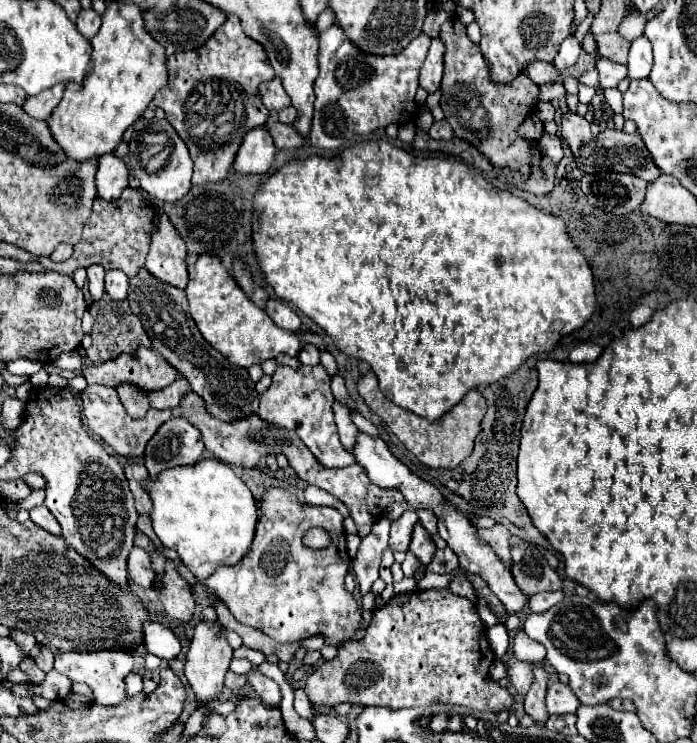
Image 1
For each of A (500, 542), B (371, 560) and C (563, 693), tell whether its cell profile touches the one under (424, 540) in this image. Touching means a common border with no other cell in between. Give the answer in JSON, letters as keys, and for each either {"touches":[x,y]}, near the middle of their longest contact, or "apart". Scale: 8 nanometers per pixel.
{"A":"apart","B":"apart","C":"apart"}

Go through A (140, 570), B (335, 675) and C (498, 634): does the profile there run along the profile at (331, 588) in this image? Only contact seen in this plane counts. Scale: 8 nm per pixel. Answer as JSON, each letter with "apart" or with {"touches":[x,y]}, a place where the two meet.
{"A":"apart","B":{"touches":[347,640]},"C":"apart"}

